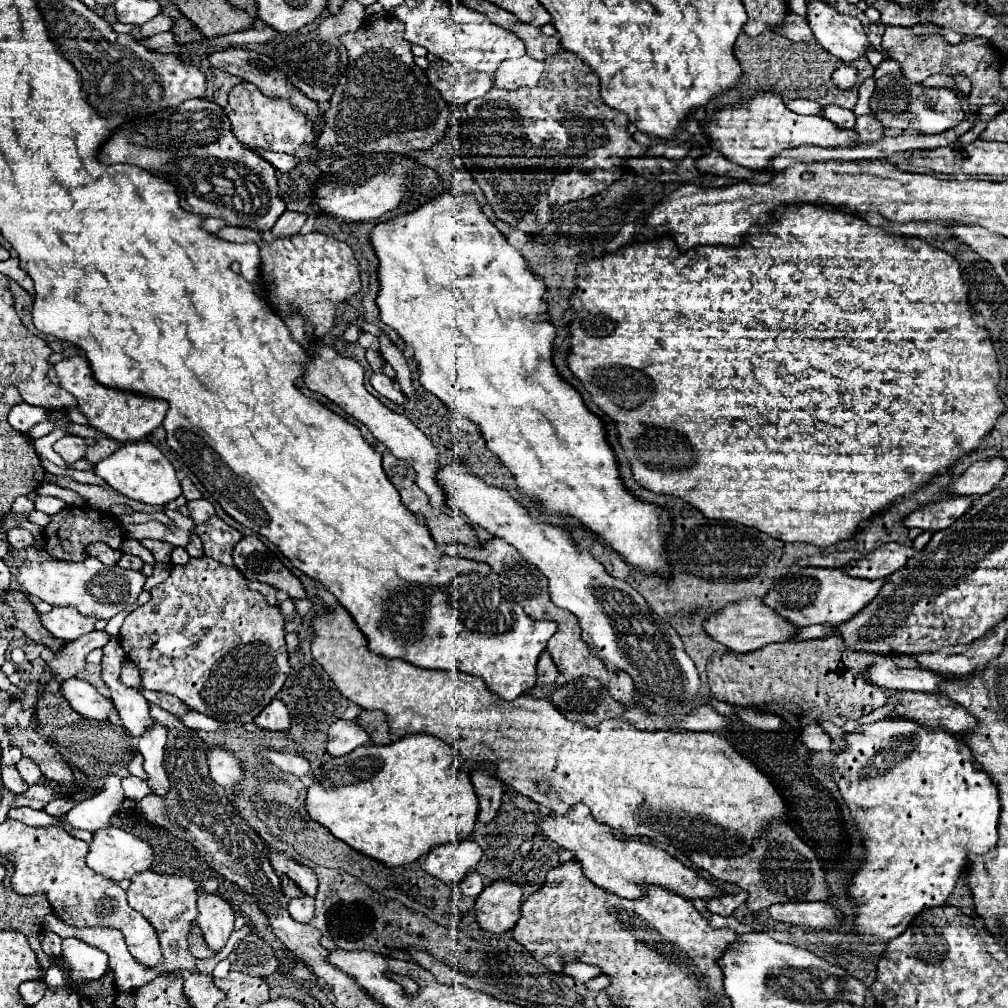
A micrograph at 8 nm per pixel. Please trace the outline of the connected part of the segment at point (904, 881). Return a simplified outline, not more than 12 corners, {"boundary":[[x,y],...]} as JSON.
{"boundary":[[890,717],[830,775],[864,843],[852,931],[888,943],[998,841],[970,749]]}

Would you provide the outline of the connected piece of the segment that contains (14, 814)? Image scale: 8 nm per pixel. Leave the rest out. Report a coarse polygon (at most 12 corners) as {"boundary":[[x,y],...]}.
{"boundary":[[12,807],[10,819],[32,827],[60,825],[60,821],[44,811],[30,807]]}

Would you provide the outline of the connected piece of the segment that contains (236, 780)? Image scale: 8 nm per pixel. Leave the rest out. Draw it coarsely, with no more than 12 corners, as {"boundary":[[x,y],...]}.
{"boundary":[[228,751],[206,753],[210,773],[228,791],[240,787],[240,763]]}

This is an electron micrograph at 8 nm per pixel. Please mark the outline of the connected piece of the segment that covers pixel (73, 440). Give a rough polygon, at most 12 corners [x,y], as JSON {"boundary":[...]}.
{"boundary":[[64,435],[54,443],[54,451],[74,463],[84,457],[86,441]]}

